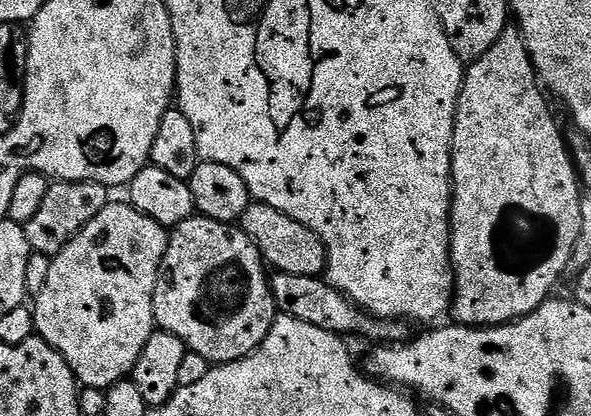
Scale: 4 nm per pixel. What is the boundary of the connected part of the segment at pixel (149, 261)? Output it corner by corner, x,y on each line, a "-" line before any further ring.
109,202
103,207
101,214
97,214
97,218
93,218
93,222
86,224
53,257
49,266
49,278
45,282
45,290
41,290
41,294
34,297
33,300
35,330
41,339
49,342
49,346
53,346
53,350
57,350
61,354
61,358
65,358
65,362
69,362
75,379
79,381
83,388
97,388
102,390
112,388
117,381
128,379
132,370
137,366
137,358
141,358
141,350
145,350
145,342
149,342
152,332
156,331
157,328
155,323
155,287
157,286
159,269
163,267
163,259
167,253
168,235
168,229
162,228
157,222
153,222
153,218
149,218
145,214
138,212
130,202
123,202
123,204

